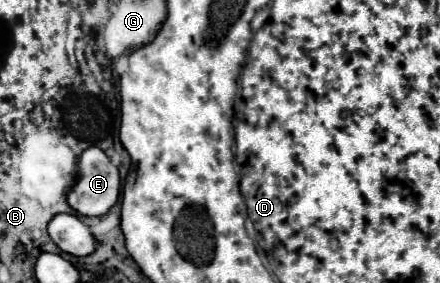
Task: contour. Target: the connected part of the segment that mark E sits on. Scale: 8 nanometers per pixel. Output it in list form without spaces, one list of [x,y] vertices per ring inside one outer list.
[[[97,146],[87,148],[79,160],[79,172],[69,204],[83,216],[105,216],[119,200],[121,176],[105,152]]]

